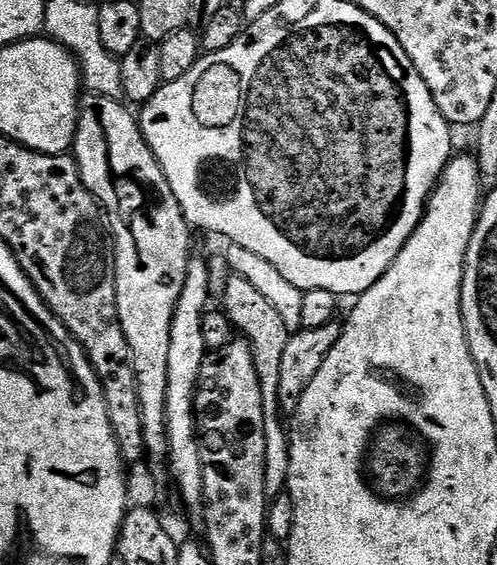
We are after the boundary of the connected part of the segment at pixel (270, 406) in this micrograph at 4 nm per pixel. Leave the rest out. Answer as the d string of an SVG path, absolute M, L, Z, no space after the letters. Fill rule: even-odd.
M229 276L226 280L223 309L234 331L248 342L251 356L255 360L255 372L259 372L259 388L263 392L263 432L267 440L263 484L266 499L272 500L289 485L289 431L286 419L281 419L283 411L279 404L279 367L291 331L287 324L283 324L279 312L275 312L270 302L254 288L251 280L240 276Z

